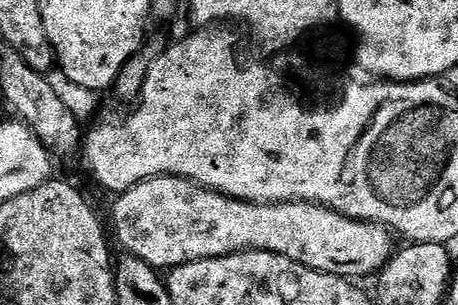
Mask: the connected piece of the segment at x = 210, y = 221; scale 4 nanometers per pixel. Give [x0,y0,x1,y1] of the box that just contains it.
[111,178,393,280]

